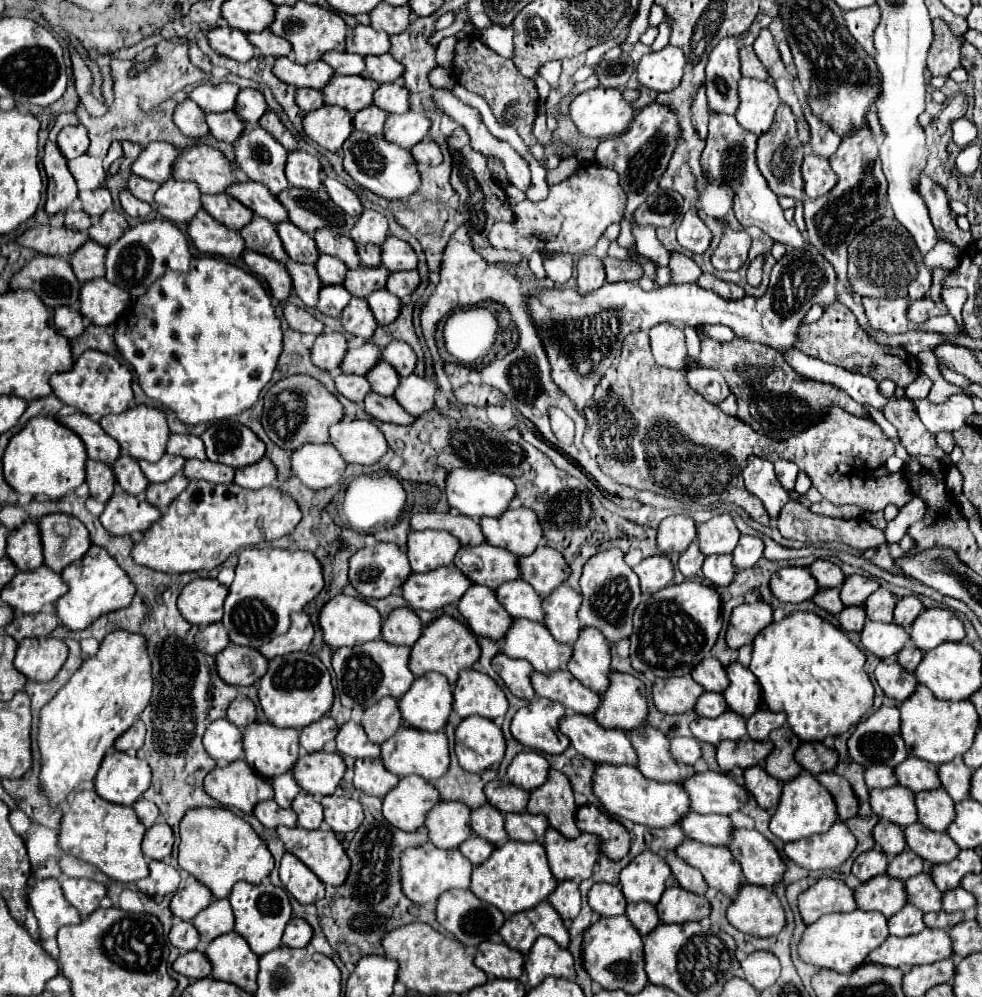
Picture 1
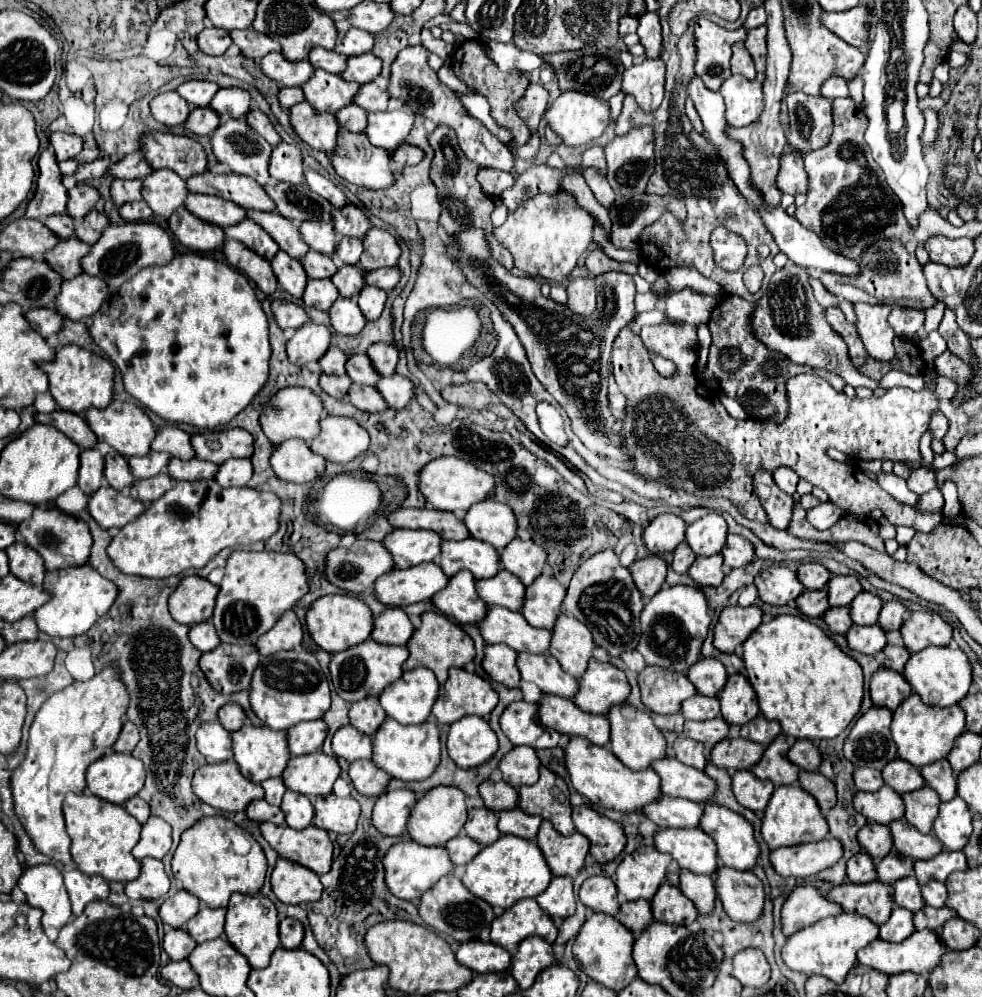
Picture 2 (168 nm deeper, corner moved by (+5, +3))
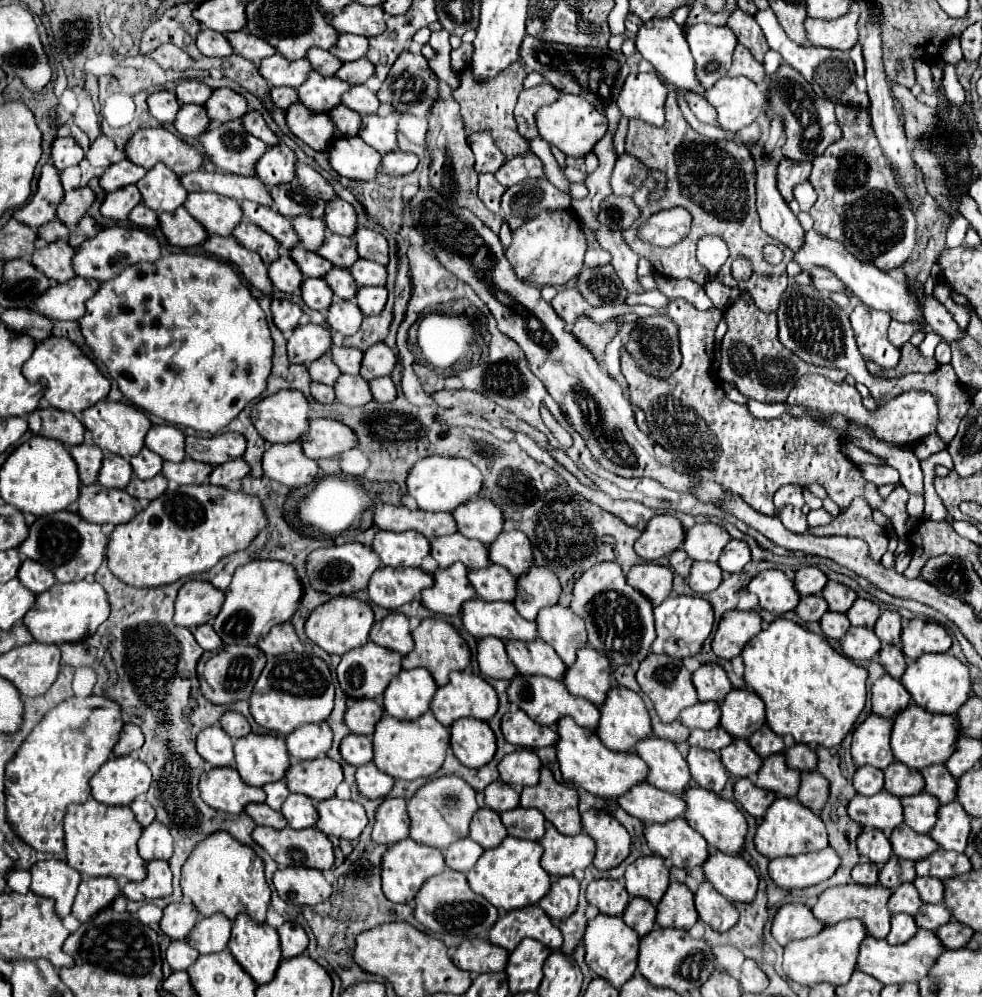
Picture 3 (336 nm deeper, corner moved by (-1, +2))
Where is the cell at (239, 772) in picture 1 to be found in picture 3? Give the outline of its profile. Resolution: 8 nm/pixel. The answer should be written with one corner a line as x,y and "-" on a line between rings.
214,767
204,771
198,789
206,805
234,815
242,813
248,803
266,801
266,793
262,793
260,787
244,785
238,771
232,767

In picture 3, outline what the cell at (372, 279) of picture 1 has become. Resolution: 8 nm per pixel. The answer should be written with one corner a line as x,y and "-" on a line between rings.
332,267
326,275
324,275
326,283
330,285
330,289
334,291
336,297
340,299
354,299
356,291
358,291
358,285
354,281
354,277
350,275
348,269
342,269
342,267

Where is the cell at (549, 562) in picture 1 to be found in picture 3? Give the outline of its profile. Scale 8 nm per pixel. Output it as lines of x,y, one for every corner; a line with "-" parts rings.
502,531
500,537
488,545
488,555
492,563
504,565
514,577
526,573
534,559
532,545
522,531

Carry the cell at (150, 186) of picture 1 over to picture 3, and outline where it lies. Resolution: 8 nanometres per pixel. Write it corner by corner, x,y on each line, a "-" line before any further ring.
126,185
124,189
118,189
118,191
106,195
106,199
100,207
100,213
102,213
102,217
112,219
112,221
126,221
128,213
138,203
140,203
138,187
136,185

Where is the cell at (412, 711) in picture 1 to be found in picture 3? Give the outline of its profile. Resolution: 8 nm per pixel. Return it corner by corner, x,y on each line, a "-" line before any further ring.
426,669
400,671
384,691
384,711
396,719
418,719
430,709
436,689

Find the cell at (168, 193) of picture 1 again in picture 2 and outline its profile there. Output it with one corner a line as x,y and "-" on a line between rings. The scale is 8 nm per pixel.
154,170
144,178
142,196
156,216
172,216
172,212
184,204
188,194
186,182
172,170

